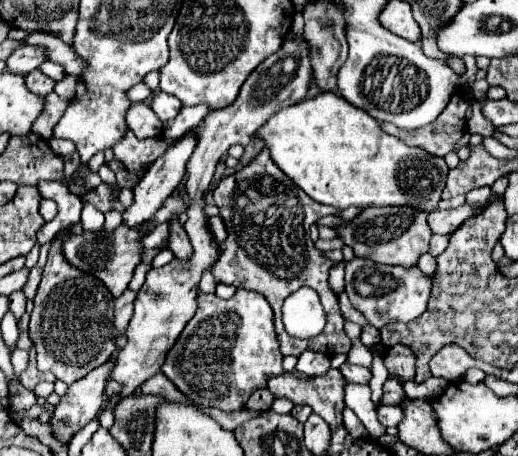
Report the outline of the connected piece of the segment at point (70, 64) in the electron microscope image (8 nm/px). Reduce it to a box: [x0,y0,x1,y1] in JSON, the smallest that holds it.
[23,32,81,78]

